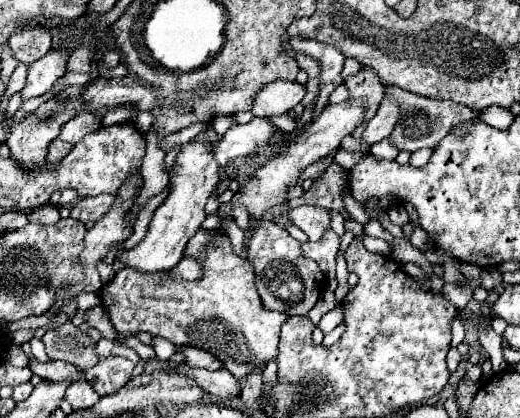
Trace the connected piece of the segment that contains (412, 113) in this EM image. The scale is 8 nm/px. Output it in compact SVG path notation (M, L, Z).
M385 85L385 95L389 99L393 99L399 109L401 109L401 117L393 129L393 133L389 135L389 141L391 145L395 145L399 151L417 151L421 147L437 147L439 141L459 123L463 121L469 121L469 119L477 119L479 113L473 111L473 109L467 109L467 107L461 107L459 103L455 101L441 101L441 99L425 99L421 95L415 95L415 93L409 93L405 89L399 89L395 85Z

